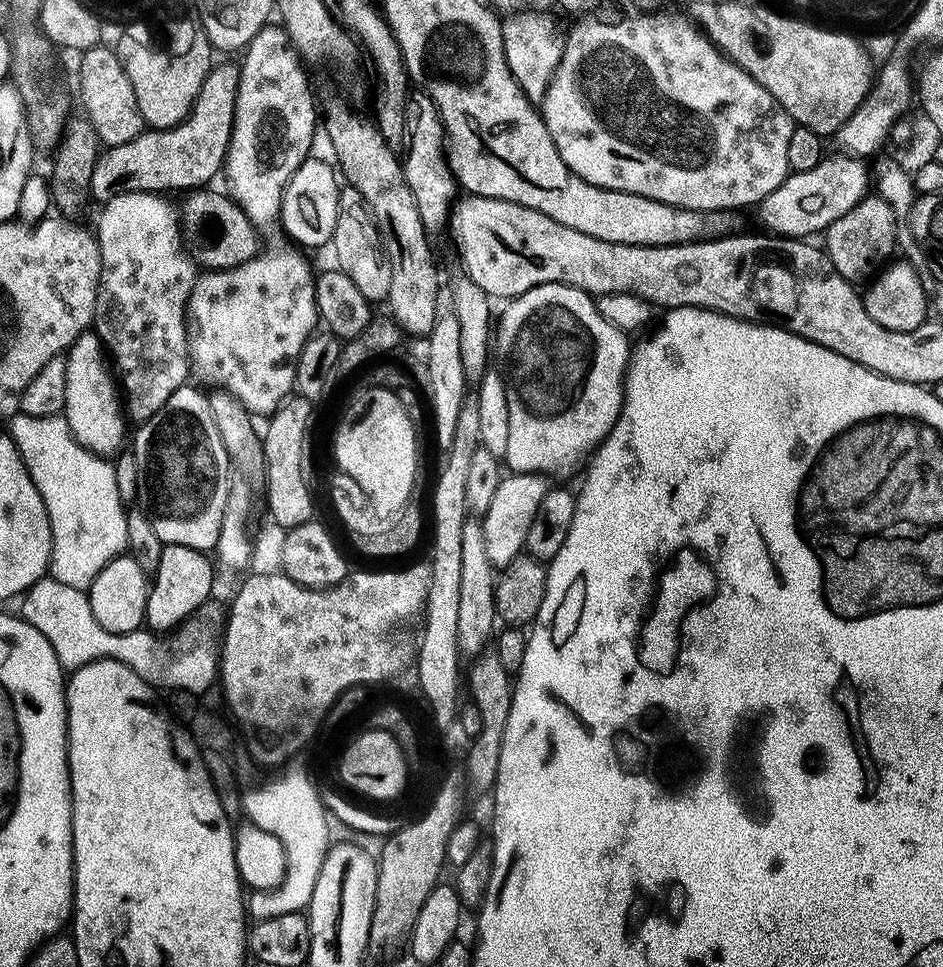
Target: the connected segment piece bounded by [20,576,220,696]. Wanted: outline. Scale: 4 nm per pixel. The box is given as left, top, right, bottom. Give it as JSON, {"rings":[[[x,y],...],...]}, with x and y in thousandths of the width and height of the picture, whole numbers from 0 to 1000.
{"rings":[[[48,596],[27,612],[22,638],[46,656],[57,669],[64,690],[80,693],[102,683],[127,684],[138,689],[162,713],[195,713],[214,720],[232,700],[232,667],[230,659],[216,641],[203,638],[192,645],[189,672],[180,674],[168,666],[166,657],[158,650],[147,649],[136,655],[115,654],[105,645],[95,627],[92,613],[85,608],[67,605],[54,596]]]}

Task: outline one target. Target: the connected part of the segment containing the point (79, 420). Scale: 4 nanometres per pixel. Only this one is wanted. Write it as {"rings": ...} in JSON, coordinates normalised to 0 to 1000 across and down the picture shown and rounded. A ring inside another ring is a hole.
{"rings":[[[98,341],[88,343],[72,361],[70,370],[70,416],[66,428],[74,441],[75,449],[86,461],[103,472],[120,473],[130,464],[134,434],[105,347]]]}

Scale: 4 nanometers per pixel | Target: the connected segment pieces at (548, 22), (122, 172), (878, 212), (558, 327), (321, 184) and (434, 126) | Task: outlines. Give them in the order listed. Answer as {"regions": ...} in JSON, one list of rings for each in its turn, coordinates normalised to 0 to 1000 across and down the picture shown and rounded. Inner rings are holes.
{"regions":[[[[551,10],[531,22],[533,31],[533,55],[541,74],[545,77],[551,92],[565,108],[574,107],[587,72],[596,60],[599,50],[599,34],[594,33],[589,21],[575,12]]],[[[222,73],[214,83],[214,93],[210,97],[207,110],[204,111],[203,118],[199,119],[198,124],[195,127],[189,129],[187,132],[176,132],[173,134],[154,134],[150,137],[146,143],[142,143],[138,147],[134,147],[129,151],[121,151],[120,153],[111,152],[109,156],[105,158],[102,165],[102,171],[99,176],[99,184],[97,190],[97,206],[103,209],[109,209],[118,205],[118,203],[124,203],[127,199],[164,199],[166,201],[183,201],[182,199],[191,199],[190,201],[198,200],[200,196],[212,196],[221,190],[230,181],[234,181],[235,175],[238,173],[238,166],[240,164],[239,158],[235,156],[235,145],[233,149],[233,108],[249,104],[250,93],[251,93],[252,83],[249,78],[242,79],[238,83],[238,87],[233,87],[233,79],[229,74]]],[[[922,201],[911,207],[903,217],[897,217],[889,230],[878,235],[872,244],[872,255],[880,271],[884,271],[884,279],[889,279],[893,287],[905,292],[919,291],[947,268],[946,261],[951,260],[950,236],[948,217],[932,202]]],[[[576,294],[566,296],[566,300],[558,300],[558,304],[542,307],[538,311],[534,324],[529,324],[528,334],[524,339],[524,364],[530,368],[536,368],[539,373],[532,377],[532,388],[536,397],[537,420],[540,421],[540,443],[541,453],[538,458],[537,467],[533,475],[539,478],[544,489],[566,488],[569,490],[586,490],[585,488],[598,488],[601,484],[607,484],[615,476],[615,471],[619,466],[631,464],[636,456],[644,451],[645,446],[653,440],[653,434],[657,430],[657,421],[662,418],[662,390],[666,384],[666,373],[668,371],[667,349],[655,337],[648,335],[632,320],[632,310],[618,302],[615,298],[600,296],[599,294]]],[[[328,163],[312,176],[308,188],[301,198],[299,213],[297,214],[297,230],[300,239],[305,239],[306,244],[315,248],[315,253],[327,256],[339,256],[349,251],[354,242],[354,234],[358,230],[358,217],[361,216],[362,187],[358,178],[351,169],[344,165]],[[356,182],[357,186],[356,187]],[[327,255],[327,256],[326,256]]],[[[445,97],[442,103],[434,102],[431,108],[431,156],[426,161],[428,171],[428,183],[435,192],[435,196],[441,206],[443,221],[448,225],[451,237],[467,236],[476,231],[477,220],[481,214],[481,208],[486,203],[484,183],[480,182],[475,172],[473,160],[473,142],[471,140],[471,127],[467,125],[467,116],[462,107],[453,97]]]]}

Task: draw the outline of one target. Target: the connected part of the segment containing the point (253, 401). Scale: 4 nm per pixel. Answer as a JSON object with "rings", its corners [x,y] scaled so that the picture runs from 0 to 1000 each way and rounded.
{"rings":[[[297,252],[283,256],[252,277],[217,280],[204,297],[199,309],[199,371],[207,392],[209,389],[213,398],[225,397],[221,399],[243,405],[253,421],[271,432],[287,431],[311,408],[314,372],[337,335],[335,285],[321,265],[323,262]]]}

